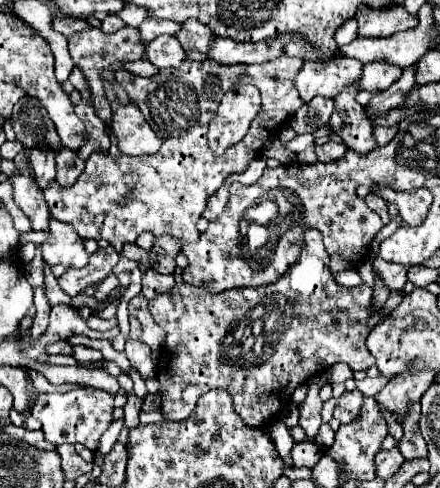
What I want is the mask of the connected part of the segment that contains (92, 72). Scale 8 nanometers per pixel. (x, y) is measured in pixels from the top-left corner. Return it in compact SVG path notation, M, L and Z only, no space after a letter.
M125 26L125 28L121 28L113 34L107 34L101 28L89 28L89 30L69 38L69 52L71 52L71 58L73 58L75 66L81 68L83 74L87 76L87 80L89 80L93 102L95 102L95 112L99 114L99 118L103 122L107 122L107 118L111 118L111 108L109 108L109 102L105 98L99 72L103 68L109 68L117 60L129 60L129 54L131 54L131 26Z

